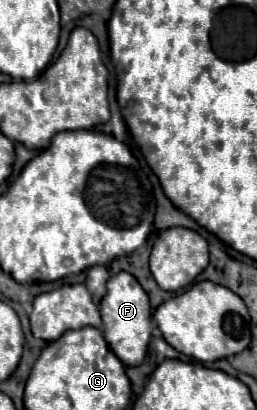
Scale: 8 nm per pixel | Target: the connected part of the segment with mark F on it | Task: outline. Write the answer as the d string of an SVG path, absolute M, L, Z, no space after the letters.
M120 271L118 275L108 279L106 285L106 295L102 297L100 303L100 313L102 313L102 323L104 323L104 337L110 345L110 349L116 353L116 357L124 365L140 365L148 341L152 337L152 315L150 315L150 303L146 291L140 287L140 283L134 279L134 275Z

